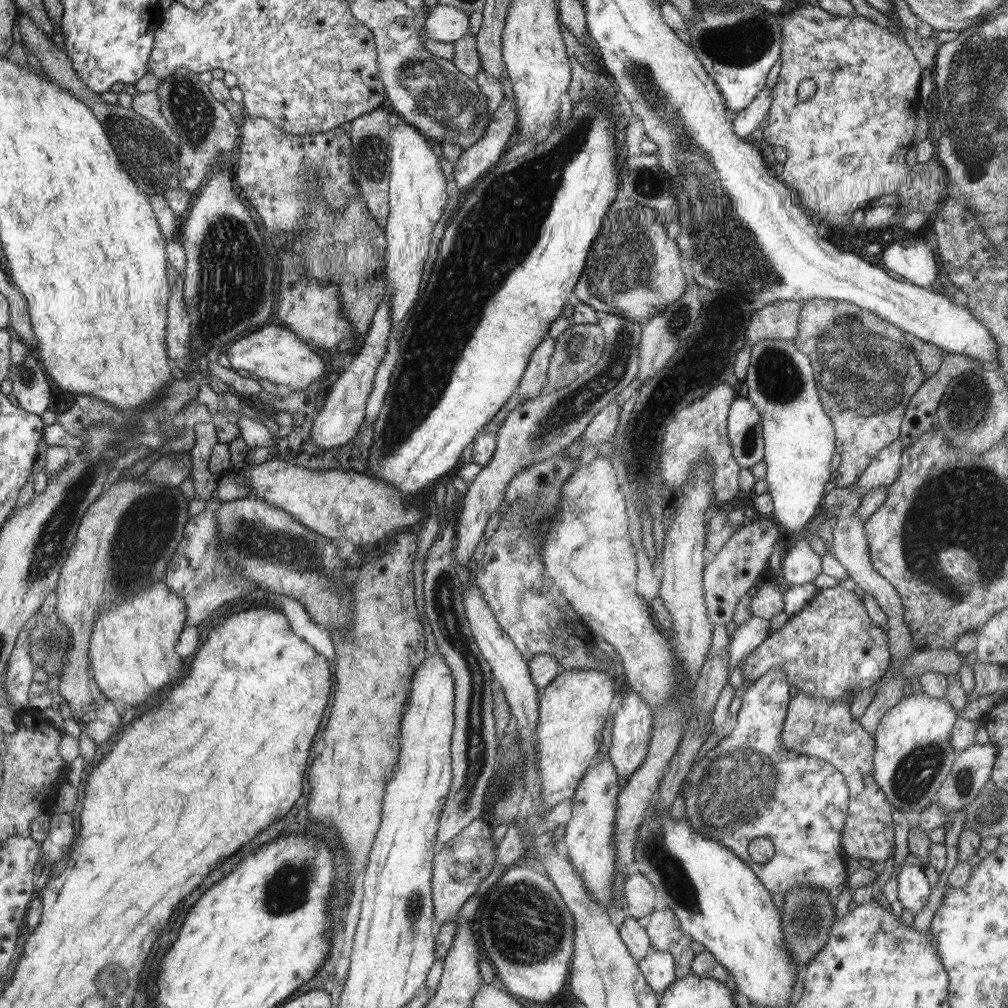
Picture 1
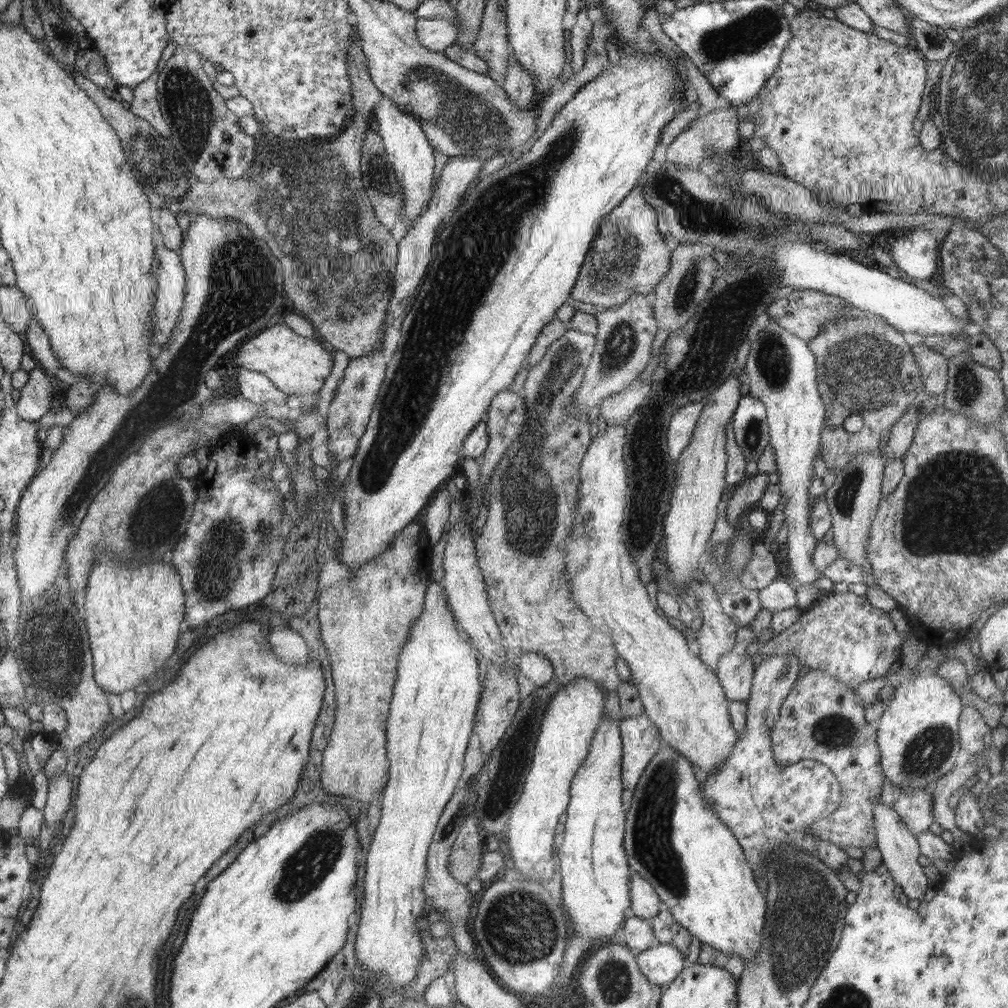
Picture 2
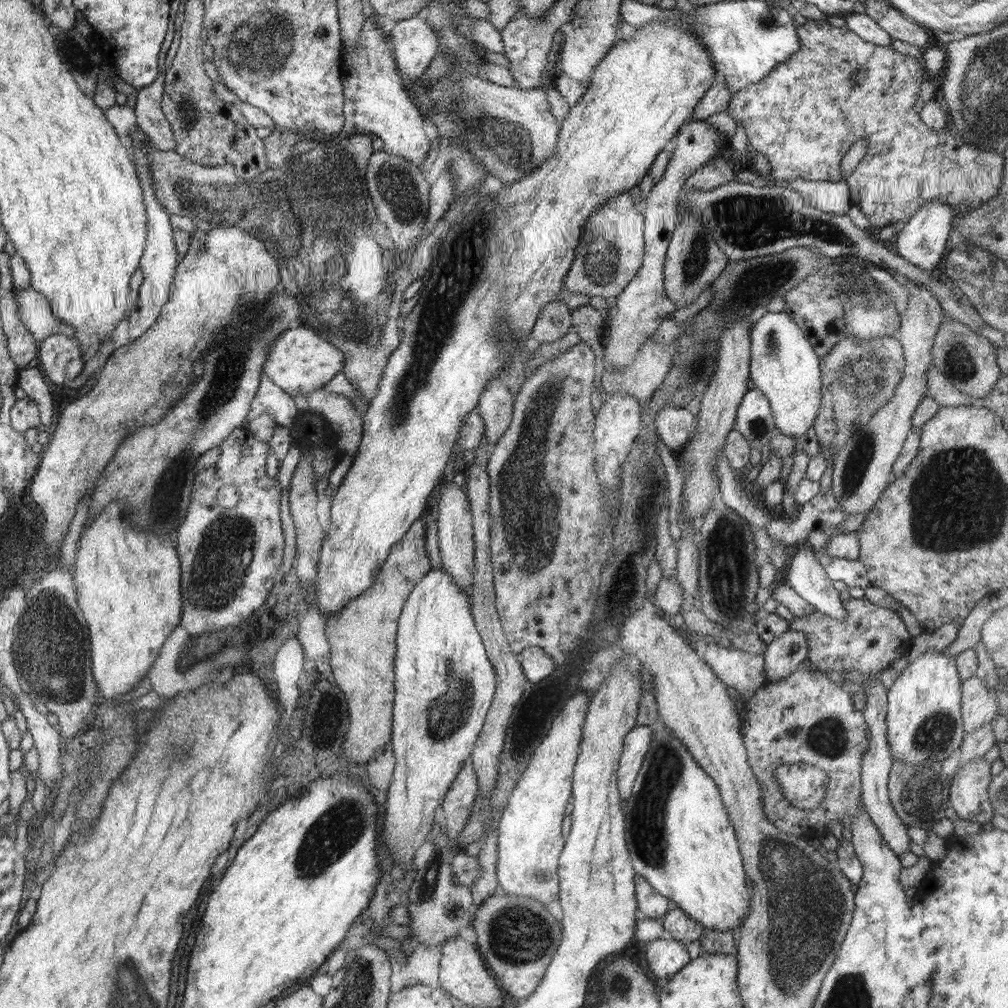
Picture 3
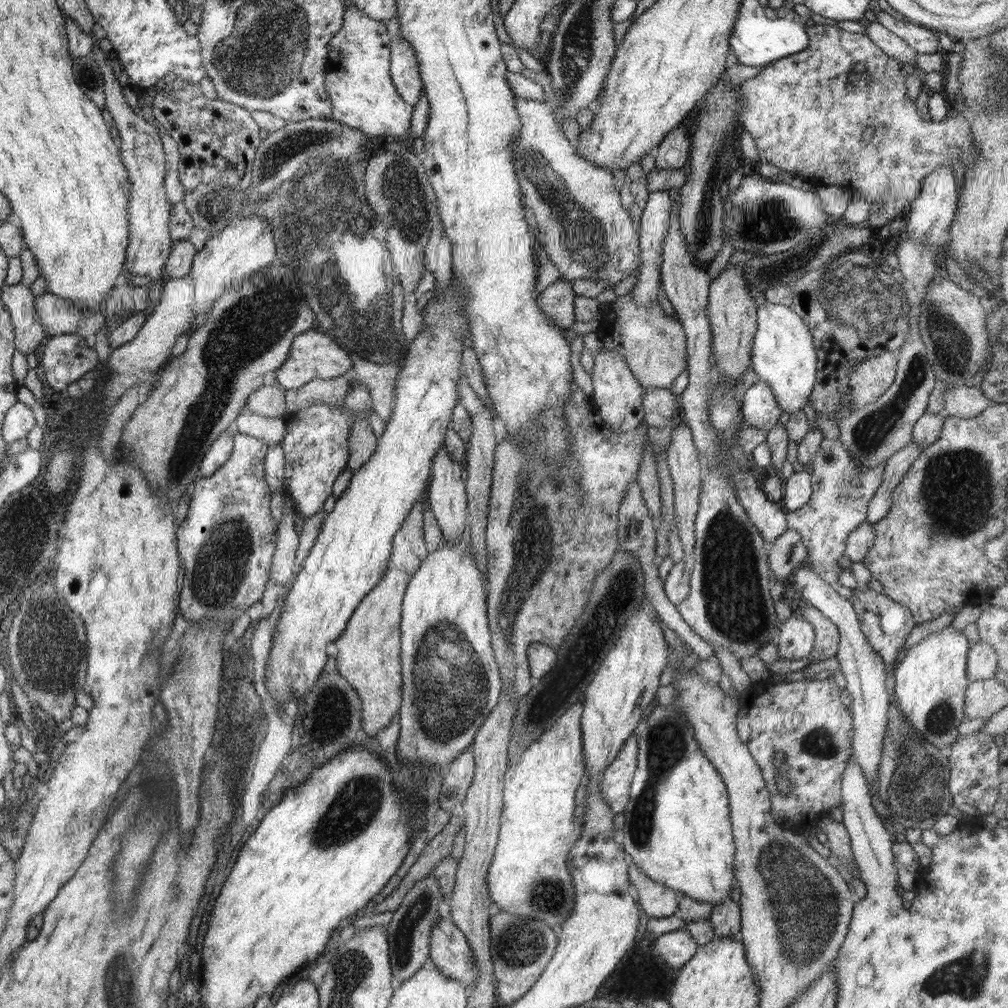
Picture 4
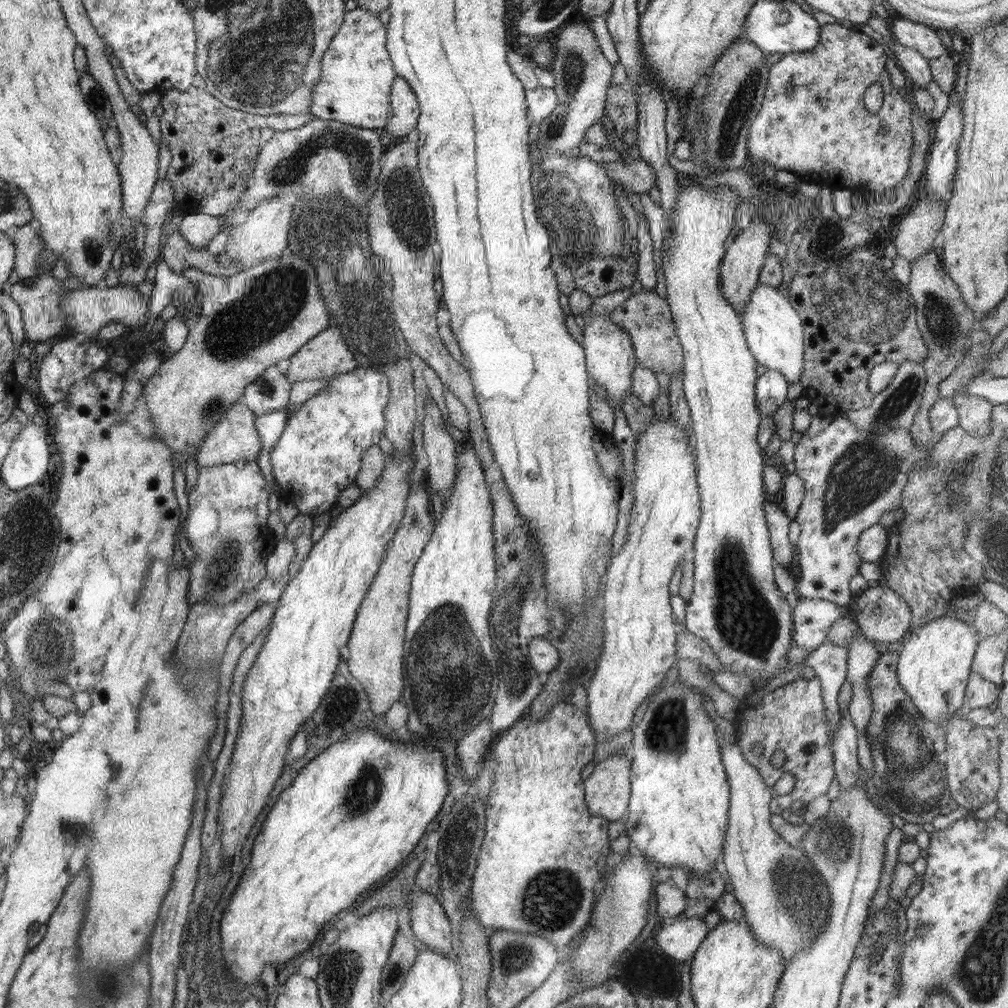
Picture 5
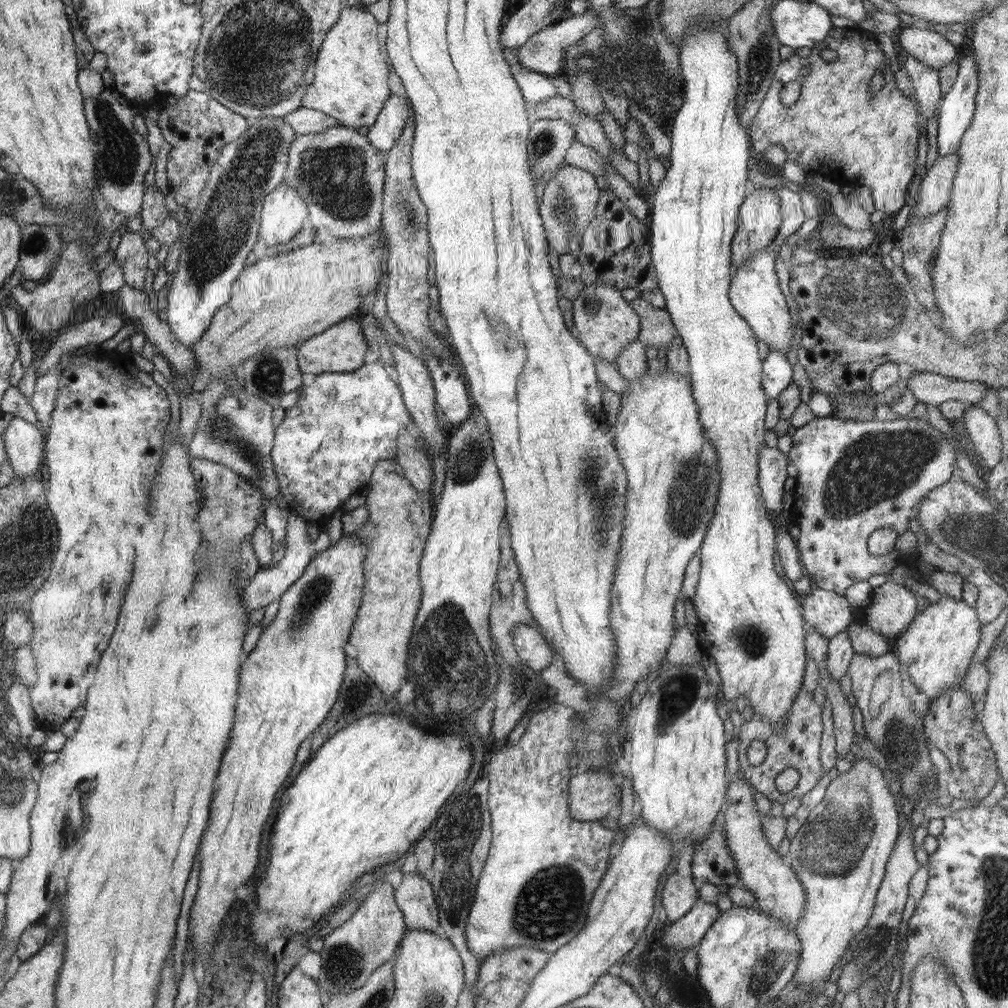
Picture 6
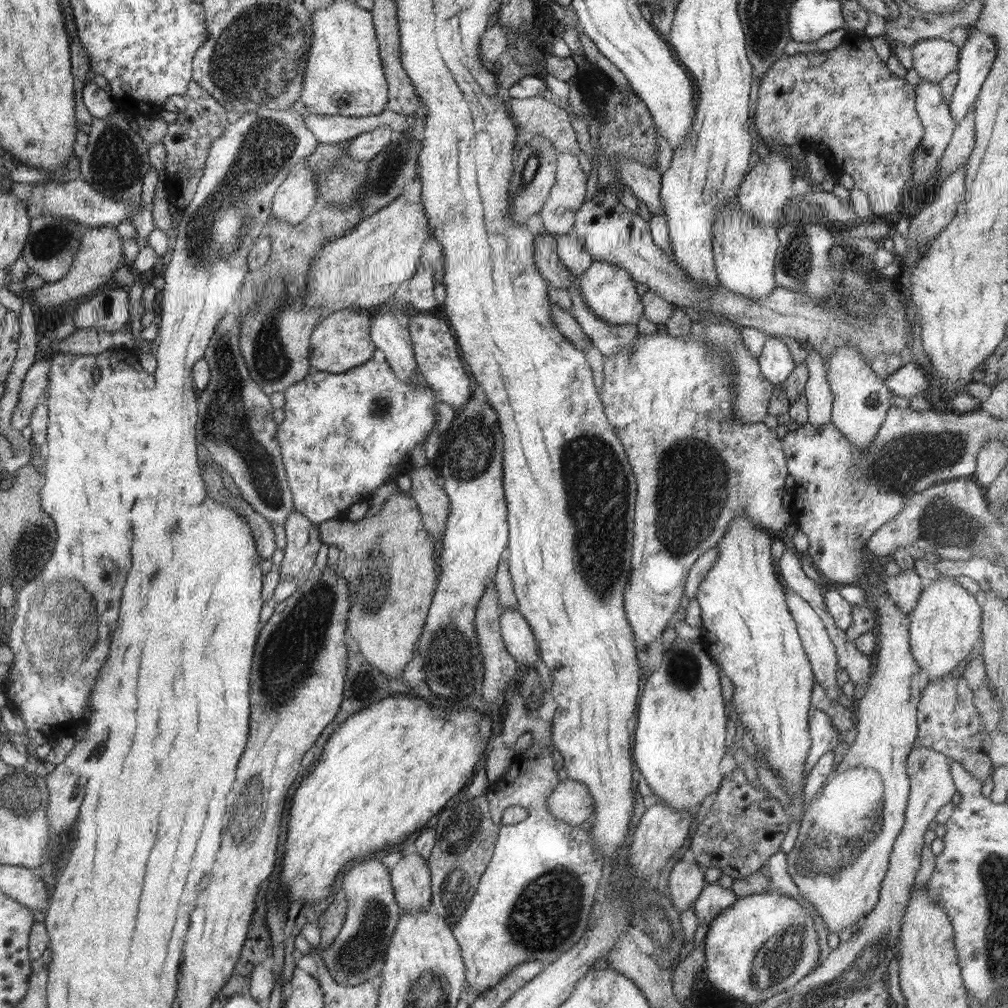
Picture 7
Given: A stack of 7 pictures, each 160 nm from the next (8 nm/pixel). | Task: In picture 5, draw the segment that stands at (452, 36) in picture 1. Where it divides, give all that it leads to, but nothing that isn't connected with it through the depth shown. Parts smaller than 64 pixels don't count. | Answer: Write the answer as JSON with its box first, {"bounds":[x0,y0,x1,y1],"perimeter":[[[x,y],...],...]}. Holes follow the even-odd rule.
{"bounds":[386,76,420,142],"perimeter":[[[398,76],[392,89],[392,110],[386,130],[399,142],[412,132],[420,118],[420,101],[408,81]]]}

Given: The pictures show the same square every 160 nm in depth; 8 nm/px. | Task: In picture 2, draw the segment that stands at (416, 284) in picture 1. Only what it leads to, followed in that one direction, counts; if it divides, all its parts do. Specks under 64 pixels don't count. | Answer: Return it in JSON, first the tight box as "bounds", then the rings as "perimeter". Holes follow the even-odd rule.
{"bounds":[373,96,434,240],"perimeter":[[[385,96],[373,108],[374,120],[378,121],[378,132],[386,146],[393,171],[397,181],[405,193],[403,215],[401,222],[392,230],[397,240],[401,239],[416,222],[416,219],[424,212],[424,206],[428,206],[428,196],[433,192],[434,182],[434,148],[432,142],[424,131],[424,127],[416,117],[410,116],[408,112],[402,112],[391,98]]]}

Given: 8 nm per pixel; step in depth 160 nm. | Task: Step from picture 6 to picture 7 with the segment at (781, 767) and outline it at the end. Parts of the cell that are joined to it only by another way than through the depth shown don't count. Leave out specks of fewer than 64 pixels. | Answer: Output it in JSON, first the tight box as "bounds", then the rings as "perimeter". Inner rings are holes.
{"bounds":[804,707,842,784],"perimeter":[[[814,707],[809,708],[808,716],[811,747],[804,759],[804,784],[808,773],[814,769],[814,766],[816,766],[816,763],[822,756],[828,753],[829,750],[836,751],[842,749],[838,745],[838,735],[830,716]]]}

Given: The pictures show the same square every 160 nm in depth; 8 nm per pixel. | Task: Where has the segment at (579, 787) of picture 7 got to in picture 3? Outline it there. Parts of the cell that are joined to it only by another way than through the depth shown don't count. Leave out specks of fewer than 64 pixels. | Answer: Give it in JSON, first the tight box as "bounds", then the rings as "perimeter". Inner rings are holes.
{"bounds":[616,724,652,800],"perimeter":[[[638,724],[625,736],[625,745],[619,758],[618,773],[616,773],[622,800],[632,794],[633,784],[640,773],[652,737],[652,727]]]}

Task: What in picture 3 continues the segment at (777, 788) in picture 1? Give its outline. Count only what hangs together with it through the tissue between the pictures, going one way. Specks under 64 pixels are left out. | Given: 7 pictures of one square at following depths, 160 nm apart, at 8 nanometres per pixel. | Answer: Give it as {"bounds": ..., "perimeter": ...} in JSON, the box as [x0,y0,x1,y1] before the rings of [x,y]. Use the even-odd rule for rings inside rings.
{"bounds":[763,629,829,809],"perimeter":[[[792,629],[767,645],[763,652],[766,683],[776,683],[802,667],[808,656],[806,635]],[[798,763],[774,772],[785,799],[800,809],[814,809],[826,796],[829,778],[810,763]]]}

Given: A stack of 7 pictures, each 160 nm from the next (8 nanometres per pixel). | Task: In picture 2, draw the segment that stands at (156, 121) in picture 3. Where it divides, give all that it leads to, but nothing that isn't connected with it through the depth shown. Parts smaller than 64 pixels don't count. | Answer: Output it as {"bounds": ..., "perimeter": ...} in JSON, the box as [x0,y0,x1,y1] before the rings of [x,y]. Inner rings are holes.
{"bounds":[129,71,171,137],"perimeter":[[[159,71],[154,73],[154,76],[150,76],[145,83],[138,84],[138,87],[133,89],[134,98],[130,101],[129,109],[136,116],[147,120],[156,132],[169,137],[171,135],[170,126],[164,120],[161,108],[157,105],[158,76],[160,76]]]}

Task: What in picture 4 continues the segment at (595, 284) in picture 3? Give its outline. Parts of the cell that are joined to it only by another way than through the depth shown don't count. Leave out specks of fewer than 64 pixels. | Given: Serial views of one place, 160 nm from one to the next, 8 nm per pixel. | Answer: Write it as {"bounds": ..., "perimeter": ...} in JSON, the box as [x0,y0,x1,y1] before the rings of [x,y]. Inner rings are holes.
{"bounds":[512,98,639,287],"perimeter":[[[515,98],[515,109],[519,114],[520,128],[512,146],[514,168],[523,192],[526,206],[530,206],[537,218],[540,236],[537,242],[540,250],[548,254],[550,262],[558,268],[562,279],[572,283],[574,280],[605,280],[610,287],[628,278],[639,267],[639,230],[634,218],[620,202],[620,176],[600,168],[597,164],[582,159],[576,153],[556,120],[553,106],[527,98]]]}

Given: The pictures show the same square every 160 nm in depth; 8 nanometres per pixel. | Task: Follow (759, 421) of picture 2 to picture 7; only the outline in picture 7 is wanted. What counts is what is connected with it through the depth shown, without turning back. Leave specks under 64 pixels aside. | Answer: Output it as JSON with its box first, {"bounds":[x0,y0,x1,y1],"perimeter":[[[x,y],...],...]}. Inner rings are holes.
{"bounds":[757,336,796,387],"perimeter":[[[774,336],[766,339],[762,352],[757,359],[761,373],[775,387],[782,384],[796,366],[788,346],[780,341],[779,337]]]}

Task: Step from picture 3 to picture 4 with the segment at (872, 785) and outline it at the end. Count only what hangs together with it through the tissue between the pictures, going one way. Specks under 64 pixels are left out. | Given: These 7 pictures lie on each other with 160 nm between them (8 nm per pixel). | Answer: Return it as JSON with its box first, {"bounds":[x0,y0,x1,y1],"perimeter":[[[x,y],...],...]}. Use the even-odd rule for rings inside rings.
{"bounds":[789,565,891,787],"perimeter":[[[801,565],[794,570],[789,580],[791,586],[799,594],[799,601],[804,601],[817,608],[824,616],[827,616],[838,628],[840,638],[838,655],[842,674],[845,676],[845,689],[853,696],[849,711],[855,733],[852,741],[853,759],[860,764],[862,773],[866,777],[867,784],[879,787],[881,756],[883,753],[883,740],[887,725],[891,694],[888,692],[886,679],[886,663],[866,641],[866,636],[860,631],[860,622],[853,604],[838,594],[819,574]]]}

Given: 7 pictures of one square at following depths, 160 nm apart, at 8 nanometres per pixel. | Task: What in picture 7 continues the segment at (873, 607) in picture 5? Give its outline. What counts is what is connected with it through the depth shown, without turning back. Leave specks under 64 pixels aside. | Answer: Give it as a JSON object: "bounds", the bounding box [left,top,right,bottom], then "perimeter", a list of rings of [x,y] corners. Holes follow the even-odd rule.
{"bounds":[883,568,922,615],"perimeter":[[[914,568],[901,571],[896,576],[886,577],[883,584],[889,598],[904,614],[908,615],[916,608],[921,597],[922,582]]]}

